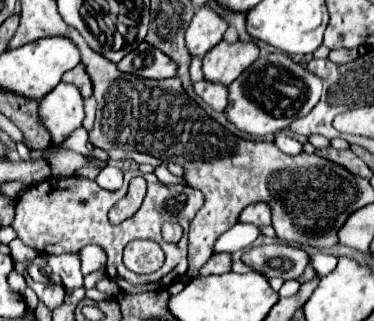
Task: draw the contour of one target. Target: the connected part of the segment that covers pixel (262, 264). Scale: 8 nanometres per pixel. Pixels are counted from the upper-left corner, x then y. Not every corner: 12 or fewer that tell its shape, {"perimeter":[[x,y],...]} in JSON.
{"perimeter":[[268,244],[242,262],[268,278],[296,280],[310,258],[302,248]]}

